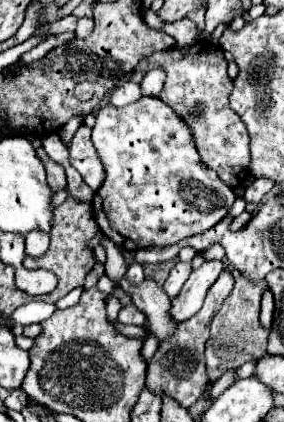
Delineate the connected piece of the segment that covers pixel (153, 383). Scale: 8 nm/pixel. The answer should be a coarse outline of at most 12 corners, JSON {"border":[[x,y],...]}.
{"border":[[230,270],[202,308],[146,362],[146,388],[196,402],[208,384],[210,320],[234,288]]}

